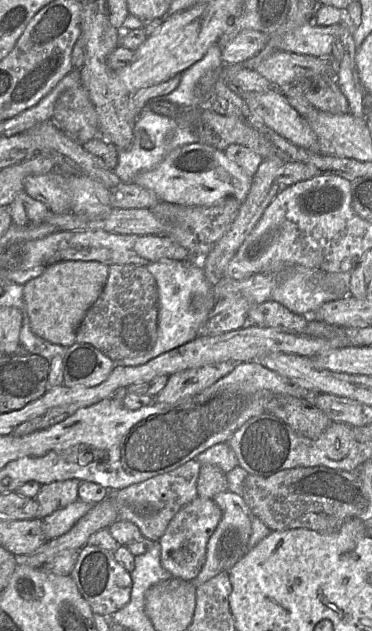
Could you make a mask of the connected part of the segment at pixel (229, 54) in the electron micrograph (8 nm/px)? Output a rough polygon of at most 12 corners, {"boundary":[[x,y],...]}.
{"boundary":[[243,30],[223,49],[223,64],[241,64],[268,43],[268,34]]}

